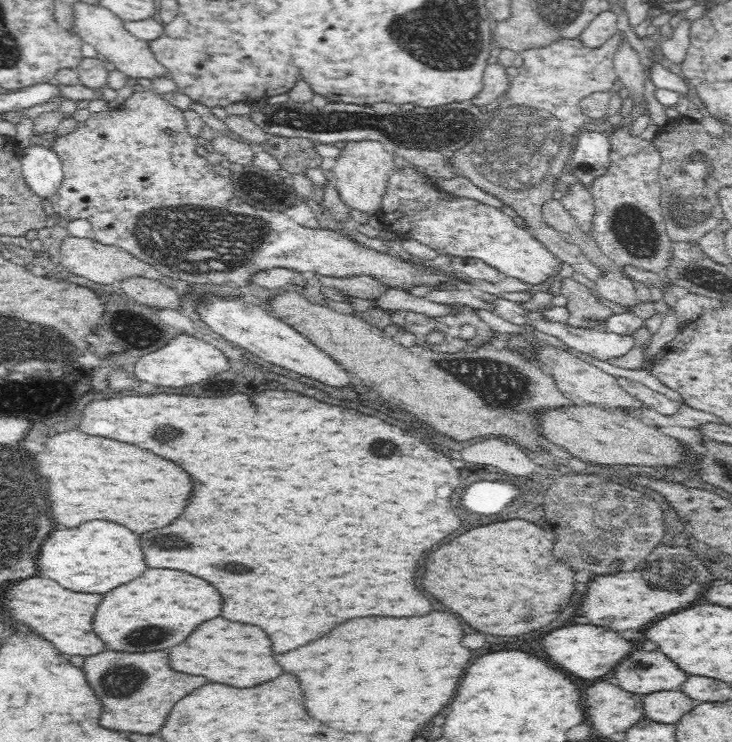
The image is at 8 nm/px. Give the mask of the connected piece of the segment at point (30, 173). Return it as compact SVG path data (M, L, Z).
M33 144L22 150L19 160L27 189L40 201L50 199L63 181L60 161L50 148Z

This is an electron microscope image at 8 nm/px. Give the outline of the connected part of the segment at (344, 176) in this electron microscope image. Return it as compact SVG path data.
M374 140L350 141L341 149L333 166L334 183L340 200L351 208L371 217L380 215L381 202L388 184L388 178L396 169L393 163L394 153L387 152L382 143Z

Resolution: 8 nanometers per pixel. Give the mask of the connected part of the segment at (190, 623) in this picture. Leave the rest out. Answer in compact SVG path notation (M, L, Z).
M146 568L138 578L102 594L102 600L94 609L89 626L92 626L93 633L104 642L106 651L152 652L152 650L166 650L182 642L182 638L186 638L200 622L218 616L218 612L220 612L220 596L204 580L176 570Z

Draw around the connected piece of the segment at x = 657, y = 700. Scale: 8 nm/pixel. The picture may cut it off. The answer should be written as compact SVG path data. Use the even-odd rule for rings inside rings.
M661 690L641 695L644 718L660 724L674 725L696 704L679 690Z

